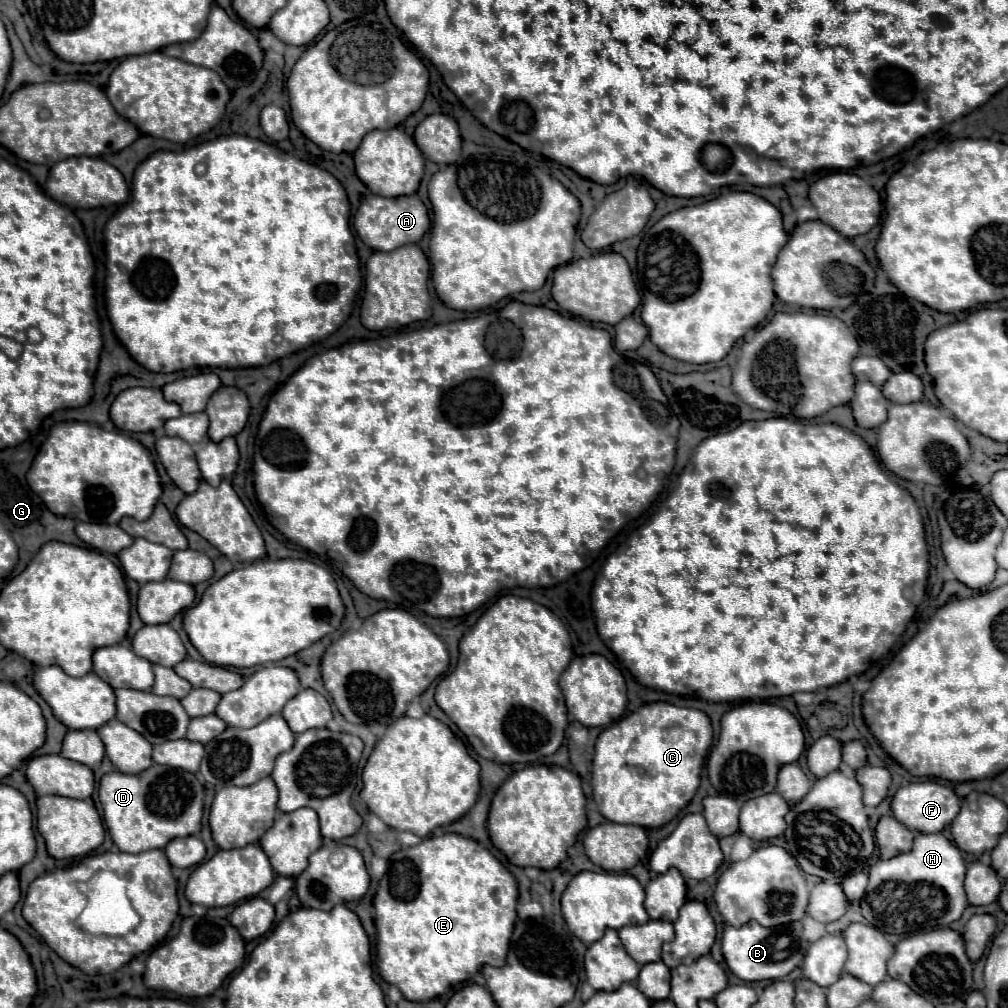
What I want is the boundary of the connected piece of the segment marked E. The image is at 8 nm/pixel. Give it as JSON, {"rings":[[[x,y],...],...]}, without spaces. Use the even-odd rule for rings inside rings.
{"rings":[[[445,833],[441,837],[427,837],[427,839],[423,839],[423,843],[415,845],[415,847],[399,849],[397,853],[391,855],[389,871],[381,879],[375,901],[373,901],[373,905],[375,905],[375,927],[377,927],[377,959],[379,959],[381,977],[387,983],[397,985],[405,999],[427,1001],[427,999],[435,999],[439,995],[445,995],[449,991],[449,985],[457,985],[457,983],[473,979],[483,965],[493,965],[493,967],[505,965],[505,957],[507,957],[511,935],[513,934],[513,925],[517,919],[517,911],[515,911],[517,897],[519,897],[519,887],[517,887],[515,877],[491,855],[491,851],[487,851],[485,847],[481,847],[477,841],[473,841],[469,837],[463,837],[457,833]]]}

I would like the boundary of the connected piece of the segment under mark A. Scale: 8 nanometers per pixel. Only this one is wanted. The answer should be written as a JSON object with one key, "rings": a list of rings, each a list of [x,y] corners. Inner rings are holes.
{"rings":[[[367,195],[355,217],[353,217],[353,227],[357,231],[357,235],[361,237],[361,241],[377,251],[393,251],[401,245],[407,243],[417,243],[429,229],[431,221],[429,221],[429,213],[427,207],[423,205],[423,201],[417,195],[409,195],[409,197],[395,197],[395,199],[387,199],[387,197],[379,197],[379,195]]]}

